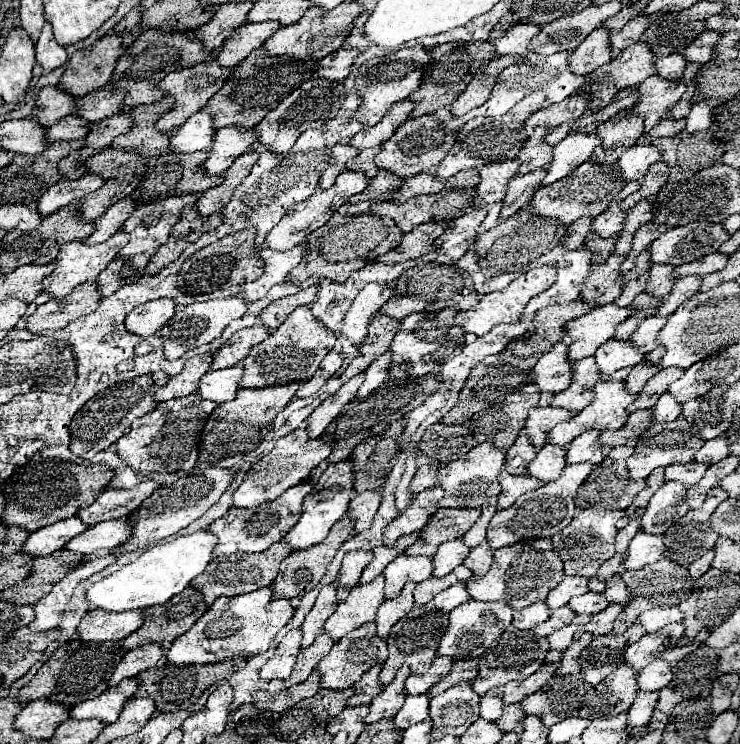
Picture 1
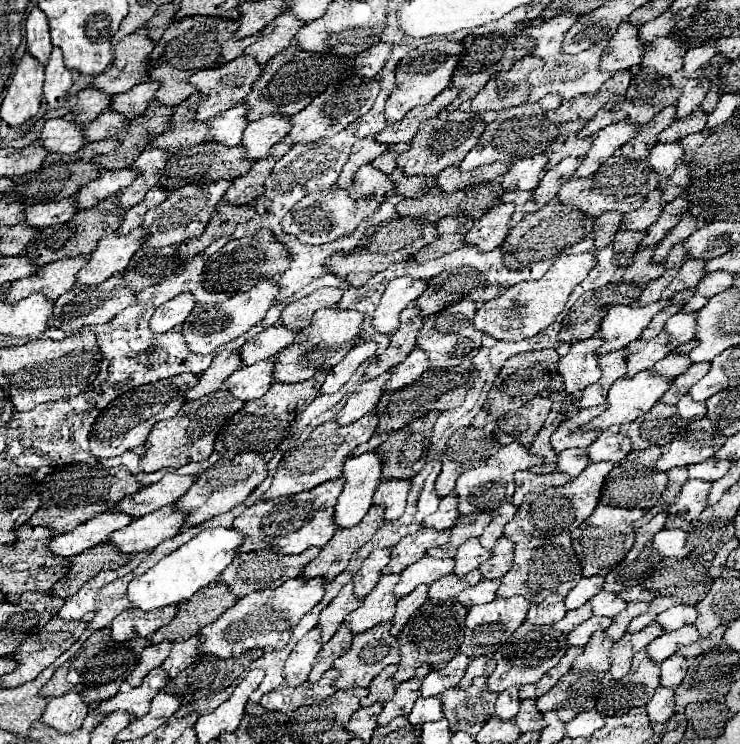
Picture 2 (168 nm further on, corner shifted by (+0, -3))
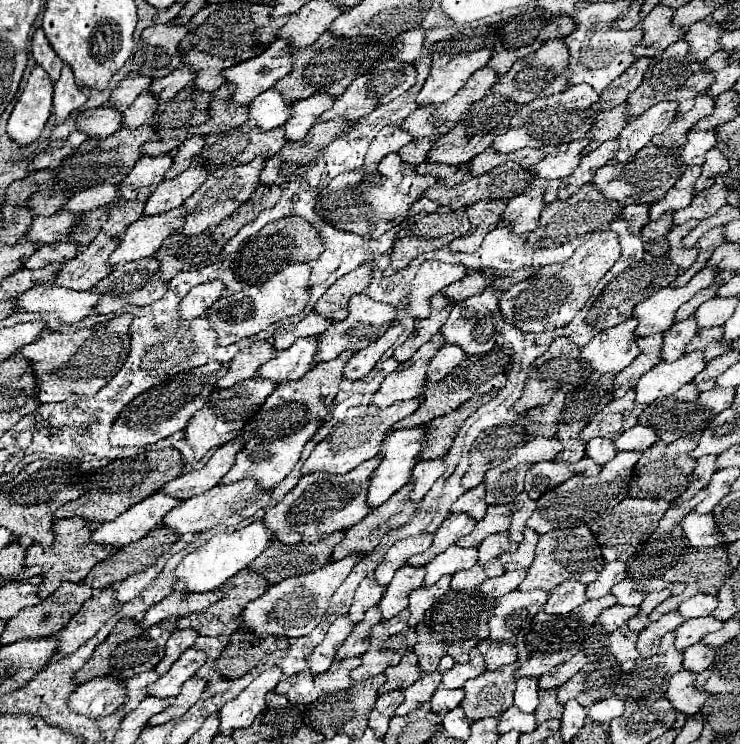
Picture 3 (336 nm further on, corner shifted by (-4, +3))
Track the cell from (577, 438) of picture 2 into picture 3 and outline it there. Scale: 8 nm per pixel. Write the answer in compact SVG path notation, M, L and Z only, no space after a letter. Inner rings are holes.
M629 390L623 398L617 398L609 406L605 406L585 426L585 430L579 434L579 438L585 442L591 438L597 438L597 436L617 438L617 434L621 434L637 424L637 420L645 408L647 406L641 406L635 402L635 394L633 394L633 390Z

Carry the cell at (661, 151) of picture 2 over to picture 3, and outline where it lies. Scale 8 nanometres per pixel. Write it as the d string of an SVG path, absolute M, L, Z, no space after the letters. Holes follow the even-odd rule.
M691 130L687 136L687 144L683 146L681 152L681 162L693 166L693 164L703 164L705 162L705 154L715 148L717 144L717 132L715 130L701 130L695 132Z

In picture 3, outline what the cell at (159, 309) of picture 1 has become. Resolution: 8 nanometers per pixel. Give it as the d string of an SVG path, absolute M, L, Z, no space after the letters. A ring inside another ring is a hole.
M213 280L207 284L199 284L189 290L189 294L179 304L179 314L185 320L193 320L201 316L209 306L213 306L225 292L225 284L221 280Z

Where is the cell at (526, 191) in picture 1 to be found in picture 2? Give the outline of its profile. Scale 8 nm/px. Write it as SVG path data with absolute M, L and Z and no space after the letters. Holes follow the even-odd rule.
M571 156L571 158L563 158L555 168L547 170L545 176L541 178L541 184L537 184L537 188L533 190L531 200L523 206L523 210L525 212L535 212L541 206L545 206L549 200L553 200L557 190L559 190L559 186L573 176L573 172L575 172L575 168L579 164L581 164L581 158L573 158Z

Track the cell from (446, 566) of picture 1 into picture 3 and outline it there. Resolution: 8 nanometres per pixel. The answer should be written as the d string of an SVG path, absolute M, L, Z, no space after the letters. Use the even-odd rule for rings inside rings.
M507 532L501 534L491 534L485 538L485 542L479 546L479 564L487 564L489 560L515 550L517 544L509 538Z

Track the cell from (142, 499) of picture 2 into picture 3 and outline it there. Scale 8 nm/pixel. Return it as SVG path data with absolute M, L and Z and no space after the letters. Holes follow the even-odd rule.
M235 438L233 442L223 444L221 448L215 450L211 460L201 470L187 472L187 474L167 482L167 486L163 486L161 492L171 494L175 498L191 498L191 496L197 496L197 494L217 486L219 480L233 466L233 462L235 462L237 454L241 452L241 448L243 448L243 440L241 438Z

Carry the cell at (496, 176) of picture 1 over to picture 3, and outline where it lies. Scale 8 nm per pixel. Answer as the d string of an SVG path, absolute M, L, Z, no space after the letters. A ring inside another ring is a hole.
M589 136L569 142L569 144L561 144L561 148L557 148L553 154L545 156L537 164L537 174L541 174L541 178L547 178L547 180L565 178L567 174L573 174L573 170L581 164L583 150L589 144L591 144Z

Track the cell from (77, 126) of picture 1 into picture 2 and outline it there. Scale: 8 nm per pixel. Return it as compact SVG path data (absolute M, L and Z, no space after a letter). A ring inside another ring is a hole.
M111 110L103 112L101 116L97 116L97 120L93 120L87 126L83 126L85 128L85 140L95 142L95 140L103 140L103 138L113 138L125 126L127 126L125 116L121 116L117 112L111 112Z

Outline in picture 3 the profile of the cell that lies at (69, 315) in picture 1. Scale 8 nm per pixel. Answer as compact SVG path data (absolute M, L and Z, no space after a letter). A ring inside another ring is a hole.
M141 258L135 262L127 262L123 266L117 266L111 276L101 280L97 284L97 292L101 294L101 302L97 308L93 308L95 314L109 314L109 312L121 312L125 306L147 306L155 300L163 298L167 292L167 282L161 278L161 270L157 266L155 258Z

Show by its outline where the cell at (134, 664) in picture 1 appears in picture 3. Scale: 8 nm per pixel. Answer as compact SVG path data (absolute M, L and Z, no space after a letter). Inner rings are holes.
M187 628L187 630L175 630L173 636L167 640L165 658L157 664L155 672L157 672L159 676L167 674L167 672L169 672L169 666L171 666L173 662L177 662L177 658L179 658L187 648L191 648L191 646L195 644L197 638L199 638L199 634L197 634L197 630L193 630L193 628Z

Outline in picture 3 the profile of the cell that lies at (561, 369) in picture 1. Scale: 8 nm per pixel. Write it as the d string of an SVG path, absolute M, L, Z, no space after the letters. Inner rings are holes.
M629 318L623 324L617 324L613 328L599 332L587 346L581 346L581 356L589 364L589 370L595 374L607 374L607 372L617 374L625 366L629 366L633 362L633 358L637 358L637 354L639 354L639 346L637 346L639 336L633 334L633 328L637 328L637 320Z

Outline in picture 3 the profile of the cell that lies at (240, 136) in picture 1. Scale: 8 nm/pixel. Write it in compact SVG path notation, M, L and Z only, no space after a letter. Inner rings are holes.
M313 94L311 98L297 100L293 106L293 116L285 124L287 140L301 140L307 136L307 132L319 122L319 116L327 112L335 102L335 96L329 94Z

